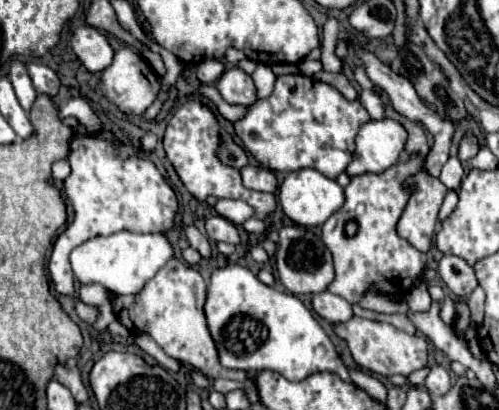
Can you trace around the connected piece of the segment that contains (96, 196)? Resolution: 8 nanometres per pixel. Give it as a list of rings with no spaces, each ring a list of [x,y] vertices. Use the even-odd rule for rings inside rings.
[[[107,129],[89,135],[73,133],[69,141],[67,161],[71,165],[71,173],[65,179],[65,195],[75,211],[75,217],[57,237],[49,259],[49,277],[53,281],[53,289],[59,295],[73,293],[75,277],[69,265],[69,253],[77,245],[117,231],[165,235],[175,227],[175,213],[179,207],[175,191],[163,179],[153,161],[137,155],[121,159],[113,147],[114,141],[117,141],[115,133]]]

